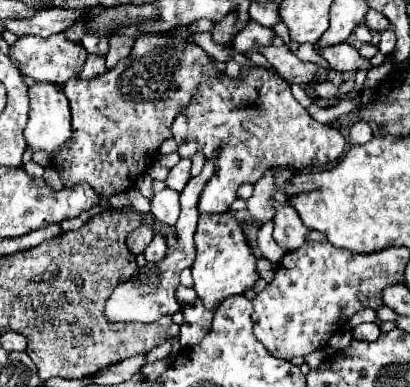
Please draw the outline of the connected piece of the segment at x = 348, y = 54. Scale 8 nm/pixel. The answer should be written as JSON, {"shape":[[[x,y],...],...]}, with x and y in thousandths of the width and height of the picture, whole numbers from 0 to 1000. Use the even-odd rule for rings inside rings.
{"shape":[[[846,109],[778,124],[778,145],[788,145],[812,181],[861,181],[861,186],[871,186],[871,181],[900,186],[905,181],[905,160],[890,155],[871,134],[871,124]]]}

